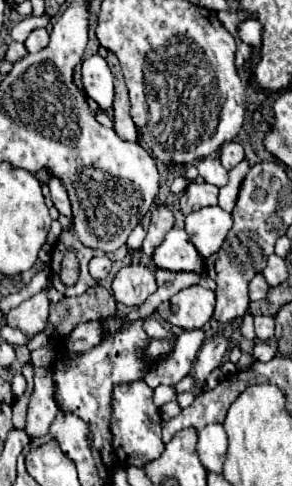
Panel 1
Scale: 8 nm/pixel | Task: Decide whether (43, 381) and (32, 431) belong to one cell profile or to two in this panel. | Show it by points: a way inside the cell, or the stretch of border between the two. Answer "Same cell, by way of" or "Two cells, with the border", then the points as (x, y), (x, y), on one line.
Same cell, by way of (41, 425)

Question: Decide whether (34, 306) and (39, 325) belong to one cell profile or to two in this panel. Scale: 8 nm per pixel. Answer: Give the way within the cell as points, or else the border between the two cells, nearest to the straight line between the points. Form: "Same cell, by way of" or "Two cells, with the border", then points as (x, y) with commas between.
Same cell, by way of (35, 316)

